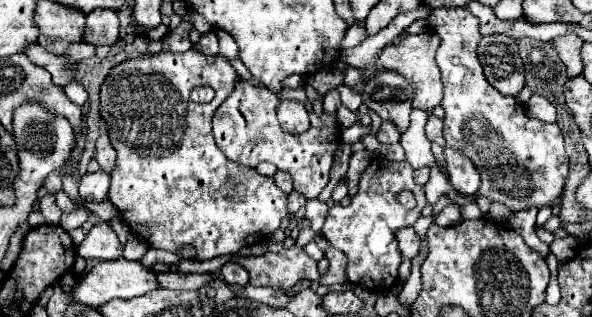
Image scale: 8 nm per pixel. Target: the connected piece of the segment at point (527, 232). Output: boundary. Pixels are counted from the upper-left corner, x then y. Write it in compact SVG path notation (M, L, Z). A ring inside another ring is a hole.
M529 208L521 210L520 213L514 213L505 219L506 225L512 230L516 230L524 239L526 244L533 250L536 250L544 259L550 253L549 245L543 243L537 236L536 231L536 216L538 208Z

